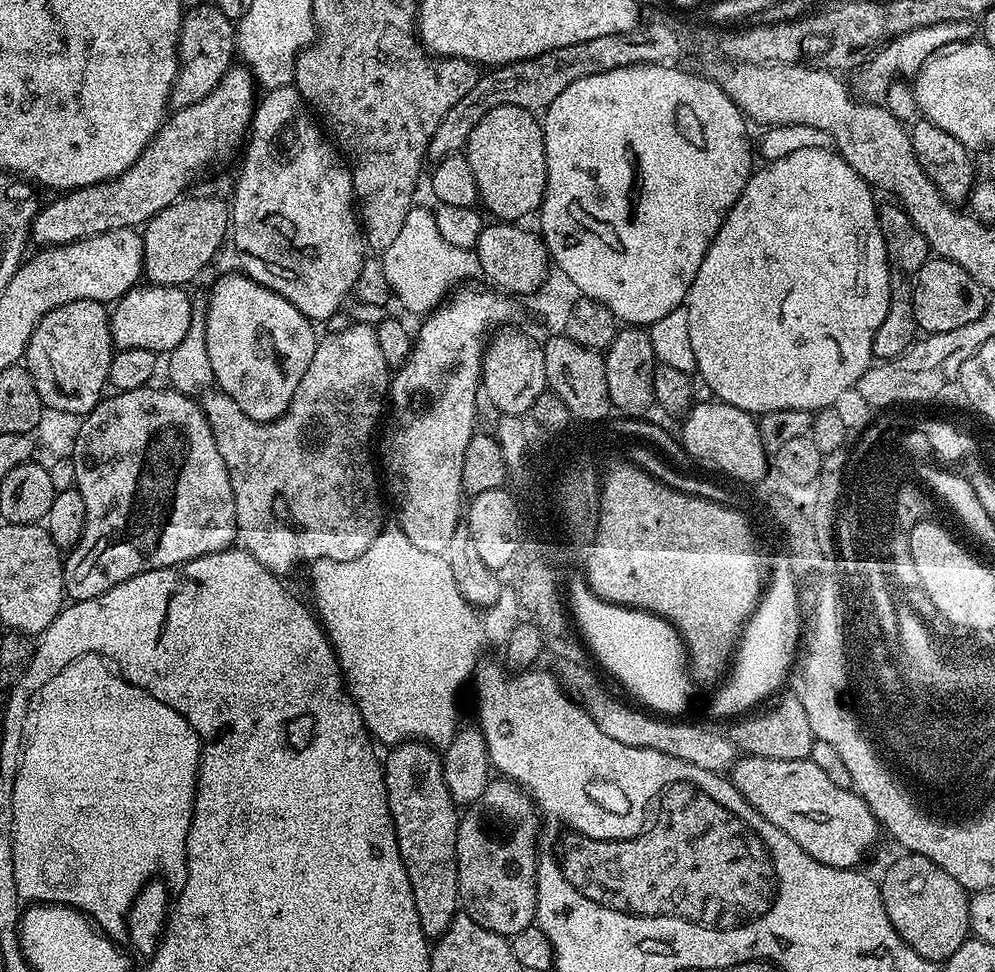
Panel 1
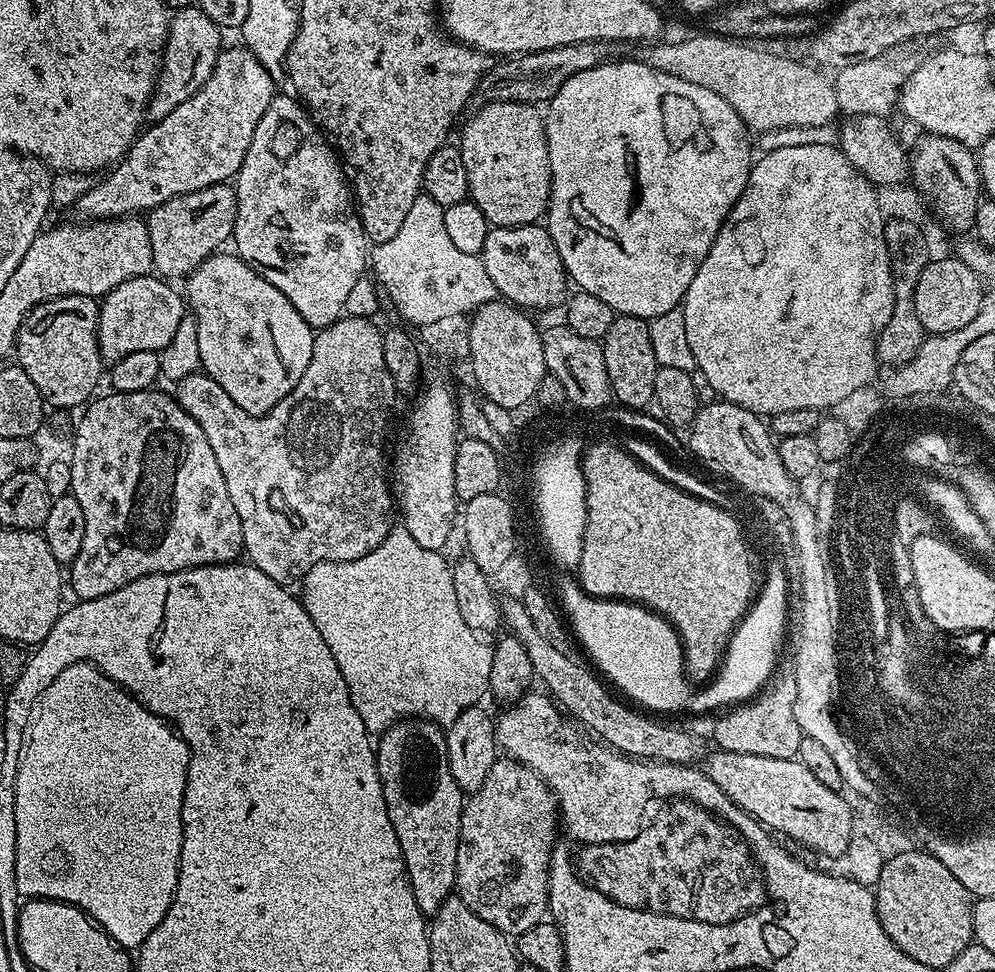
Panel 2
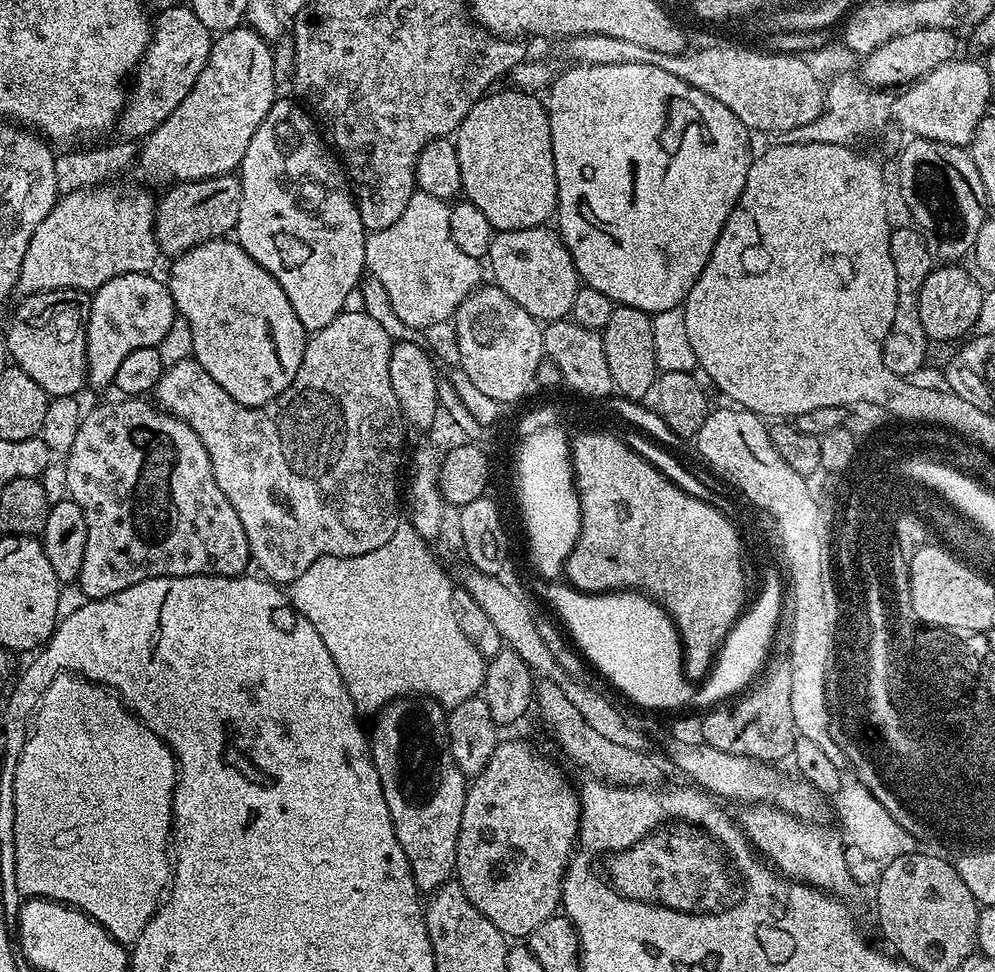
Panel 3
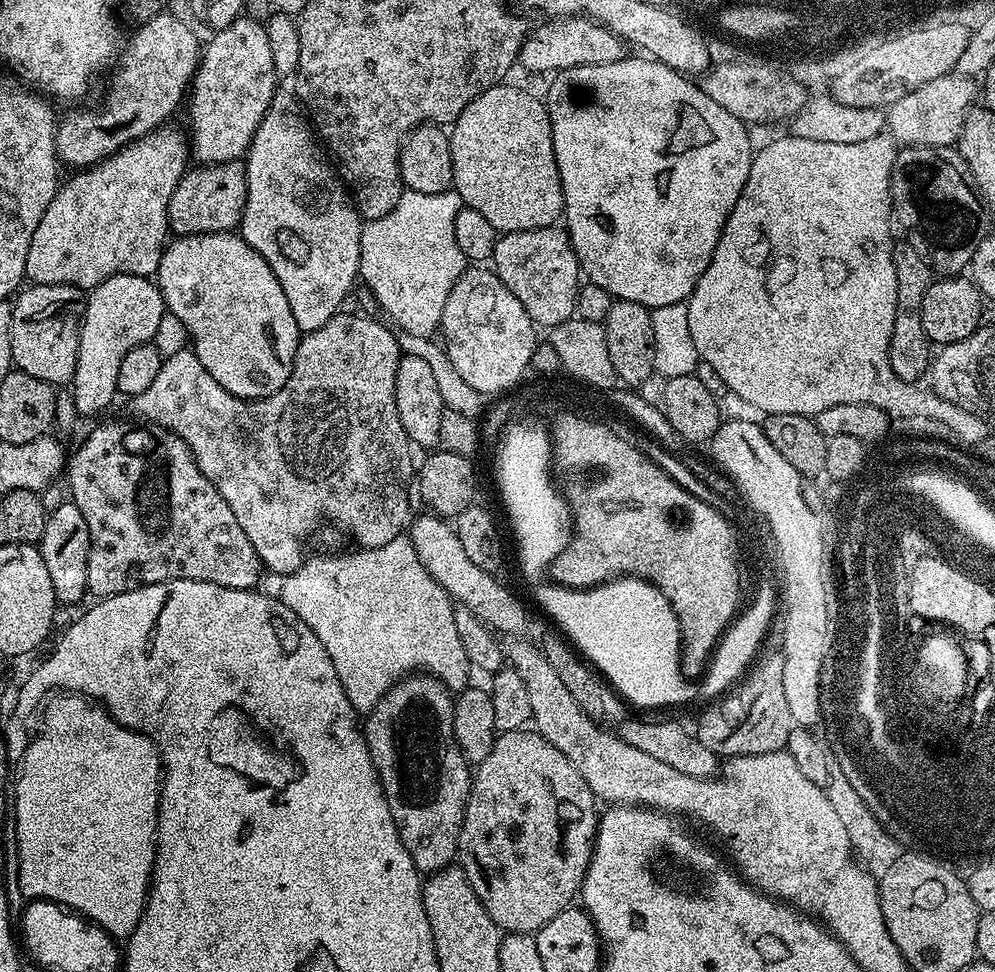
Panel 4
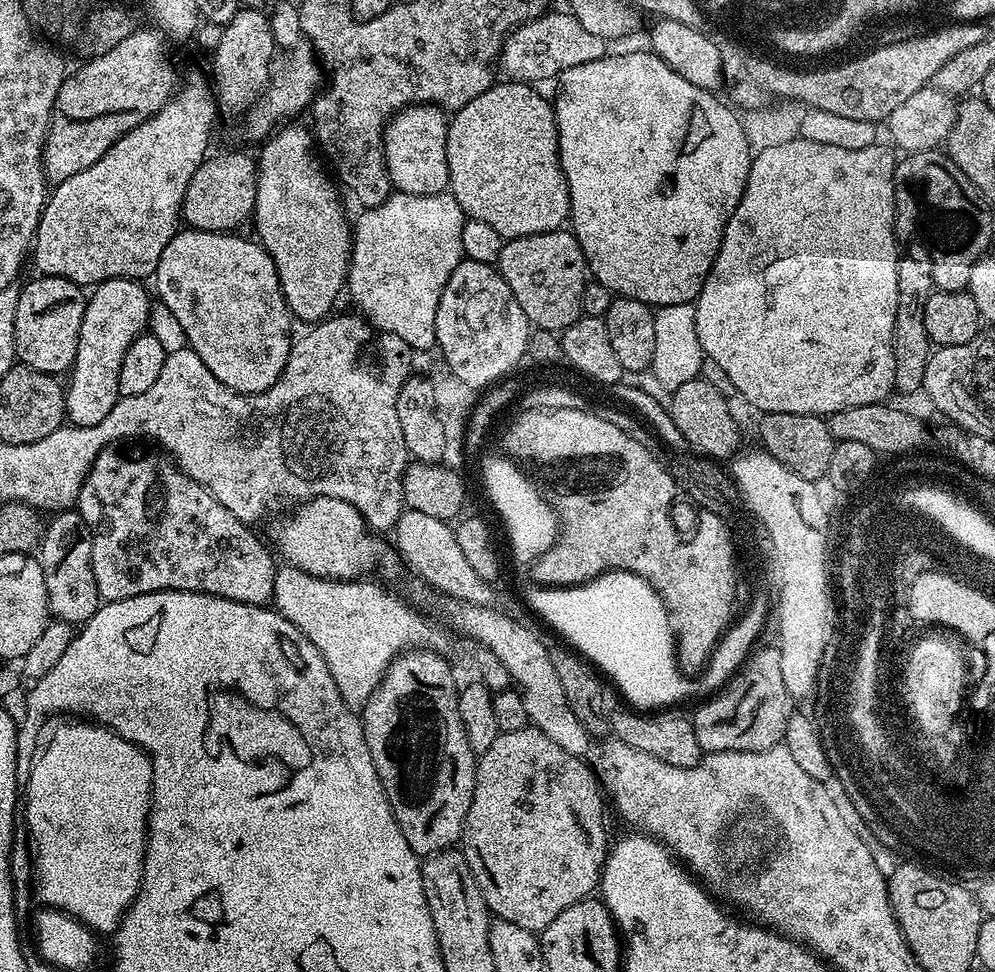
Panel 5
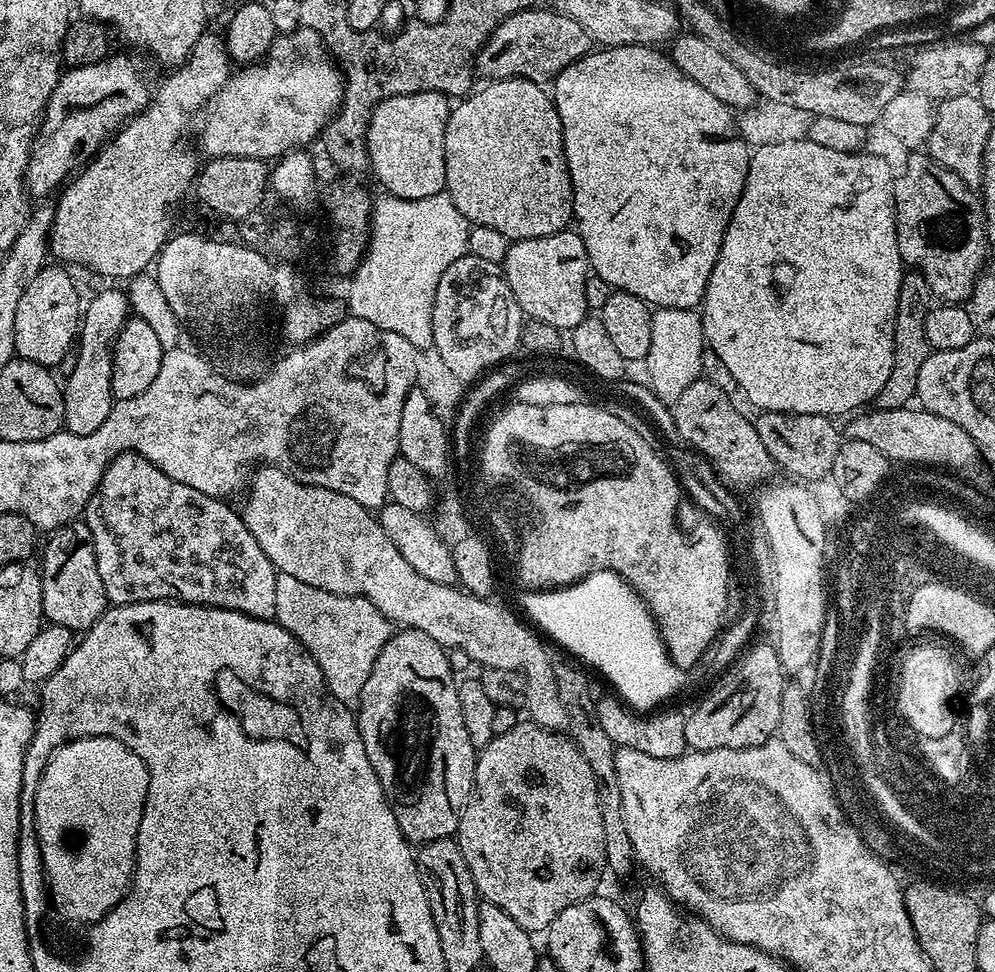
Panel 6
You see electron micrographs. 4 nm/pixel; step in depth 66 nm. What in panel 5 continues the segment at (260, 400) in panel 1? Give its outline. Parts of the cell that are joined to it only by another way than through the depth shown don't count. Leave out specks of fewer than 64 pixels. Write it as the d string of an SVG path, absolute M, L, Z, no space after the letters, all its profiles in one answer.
M180 230L177 231L177 234L174 238L170 238L170 242L166 242L166 250L162 250L162 258L158 258L158 266L154 273L154 281L156 280L156 292L158 295L159 303L164 304L169 308L171 314L174 314L174 317L178 318L178 323L182 326L182 330L185 331L185 338L187 340L187 347L191 348L192 351L198 354L198 358L202 358L202 362L206 366L206 370L210 370L210 374L214 374L214 378L218 378L218 382L222 382L230 390L235 392L250 393L250 392L265 392L270 390L270 386L274 386L278 382L278 378L282 374L282 370L286 366L288 361L288 355L292 349L292 341L294 339L294 331L292 332L292 324L294 325L294 317L292 311L288 309L288 303L284 300L284 291L280 288L280 279L278 278L278 270L276 269L276 263L274 258L270 258L270 254L262 247L259 242L255 239L249 238L247 240L244 236L236 236L240 234L233 234L232 232L201 232L199 230Z

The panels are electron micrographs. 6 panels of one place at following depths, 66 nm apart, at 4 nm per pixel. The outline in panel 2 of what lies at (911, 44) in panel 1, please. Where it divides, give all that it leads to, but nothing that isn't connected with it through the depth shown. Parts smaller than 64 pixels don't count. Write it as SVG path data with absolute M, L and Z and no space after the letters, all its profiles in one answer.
M900 44L892 47L874 58L857 59L845 63L834 76L835 96L838 98L841 111L853 116L889 117L890 112L899 103L900 91L910 74L914 72L921 61L921 55L916 54L911 45Z

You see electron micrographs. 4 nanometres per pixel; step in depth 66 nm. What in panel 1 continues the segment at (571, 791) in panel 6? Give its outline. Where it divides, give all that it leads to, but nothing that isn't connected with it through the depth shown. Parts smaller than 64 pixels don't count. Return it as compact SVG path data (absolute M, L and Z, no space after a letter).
M503 778L493 779L478 802L467 805L460 816L456 839L456 869L458 870L459 903L474 922L489 928L494 934L510 938L518 930L534 923L536 918L536 853L542 827L538 809L519 784Z

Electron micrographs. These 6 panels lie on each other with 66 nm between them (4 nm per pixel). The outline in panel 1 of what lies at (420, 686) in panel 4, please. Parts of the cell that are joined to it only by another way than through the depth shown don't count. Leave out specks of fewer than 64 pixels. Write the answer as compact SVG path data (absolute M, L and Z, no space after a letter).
M405 742L395 745L382 760L388 805L396 827L400 857L414 890L414 906L425 936L438 938L458 915L458 870L456 839L460 816L458 806L446 790L444 761L430 744Z

